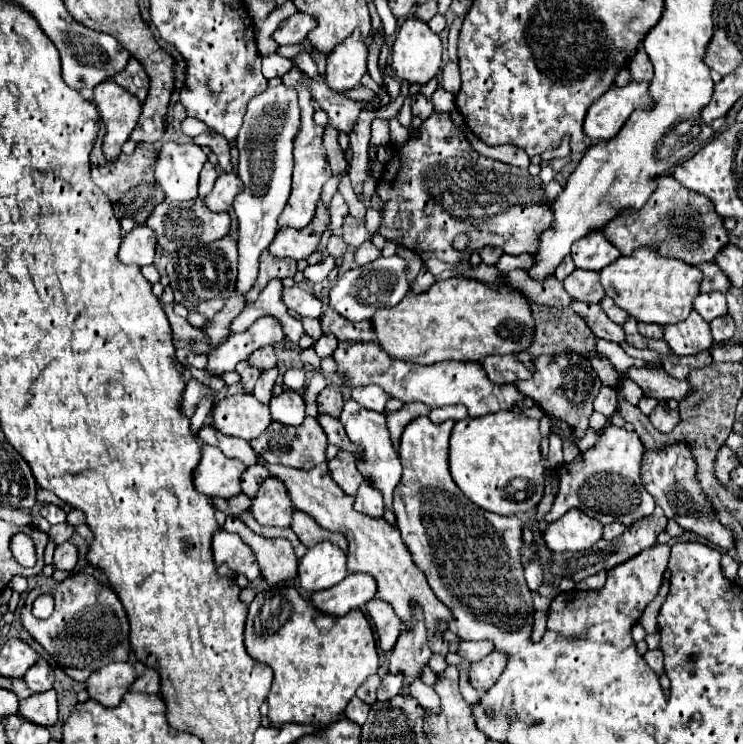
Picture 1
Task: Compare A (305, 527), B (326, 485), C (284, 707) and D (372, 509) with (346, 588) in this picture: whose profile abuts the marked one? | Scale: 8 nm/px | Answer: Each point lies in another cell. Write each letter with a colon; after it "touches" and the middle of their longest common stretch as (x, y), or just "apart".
A: apart
B: touches (371, 577)
C: touches (329, 614)
D: apart

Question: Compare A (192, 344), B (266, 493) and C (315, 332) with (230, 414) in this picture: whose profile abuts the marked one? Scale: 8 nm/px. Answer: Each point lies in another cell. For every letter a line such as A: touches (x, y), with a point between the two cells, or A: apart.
A: apart
B: apart
C: apart

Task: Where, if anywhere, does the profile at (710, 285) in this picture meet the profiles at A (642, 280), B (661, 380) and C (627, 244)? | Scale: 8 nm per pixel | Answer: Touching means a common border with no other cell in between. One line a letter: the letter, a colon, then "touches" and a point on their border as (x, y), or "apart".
A: touches (702, 277)
B: apart
C: touches (705, 261)

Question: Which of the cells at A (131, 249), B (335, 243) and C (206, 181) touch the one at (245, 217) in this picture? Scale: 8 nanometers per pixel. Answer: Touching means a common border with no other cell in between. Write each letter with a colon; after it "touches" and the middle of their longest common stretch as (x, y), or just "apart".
A: apart
B: apart
C: apart

